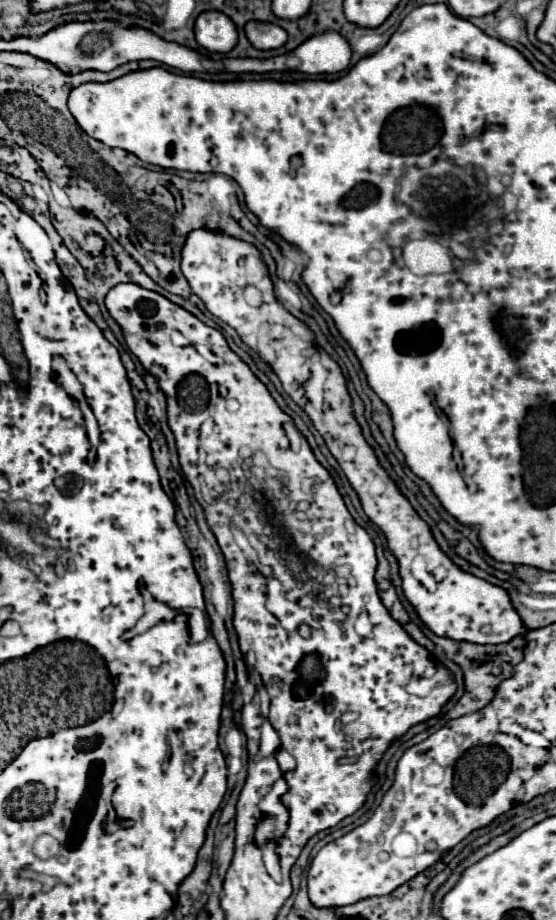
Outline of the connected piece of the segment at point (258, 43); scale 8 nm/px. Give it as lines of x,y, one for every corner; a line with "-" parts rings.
249,21
245,25
245,35
257,49
277,49
287,41
287,33
273,23
263,25
257,21

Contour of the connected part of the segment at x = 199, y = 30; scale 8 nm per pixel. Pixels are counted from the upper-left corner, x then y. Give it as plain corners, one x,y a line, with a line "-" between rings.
205,11
195,21
195,39
213,53
227,53
237,43
237,31
221,11

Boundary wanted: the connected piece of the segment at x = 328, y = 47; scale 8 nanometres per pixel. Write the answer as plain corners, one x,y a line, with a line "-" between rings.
325,31
325,35
313,35
301,43
297,57
303,59
303,73
339,73
349,65
351,49
341,33

